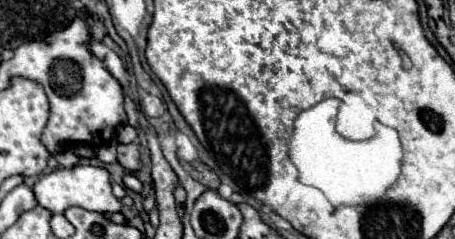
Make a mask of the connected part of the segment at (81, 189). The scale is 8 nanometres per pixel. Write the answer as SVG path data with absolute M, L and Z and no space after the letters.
M74 166L74 168L56 168L50 174L44 174L36 184L34 184L34 196L36 202L50 210L62 214L70 206L80 206L84 210L92 212L120 212L120 200L112 194L110 186L110 176L104 168L96 166Z

